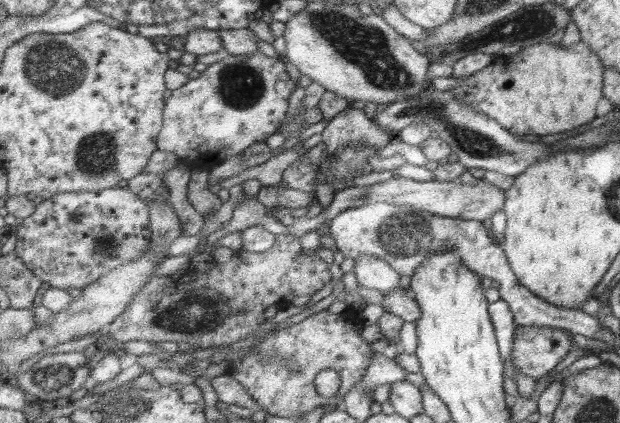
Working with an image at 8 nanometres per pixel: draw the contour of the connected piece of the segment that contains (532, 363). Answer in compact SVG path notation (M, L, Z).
M515 326L511 365L519 373L539 380L575 346L569 333L549 328Z

